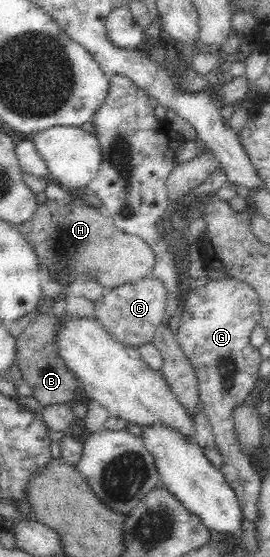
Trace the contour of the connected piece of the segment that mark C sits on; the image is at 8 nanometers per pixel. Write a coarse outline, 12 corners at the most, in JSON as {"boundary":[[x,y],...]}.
{"boundary":[[150,276],[105,291],[95,318],[117,342],[151,343],[167,308]]}

